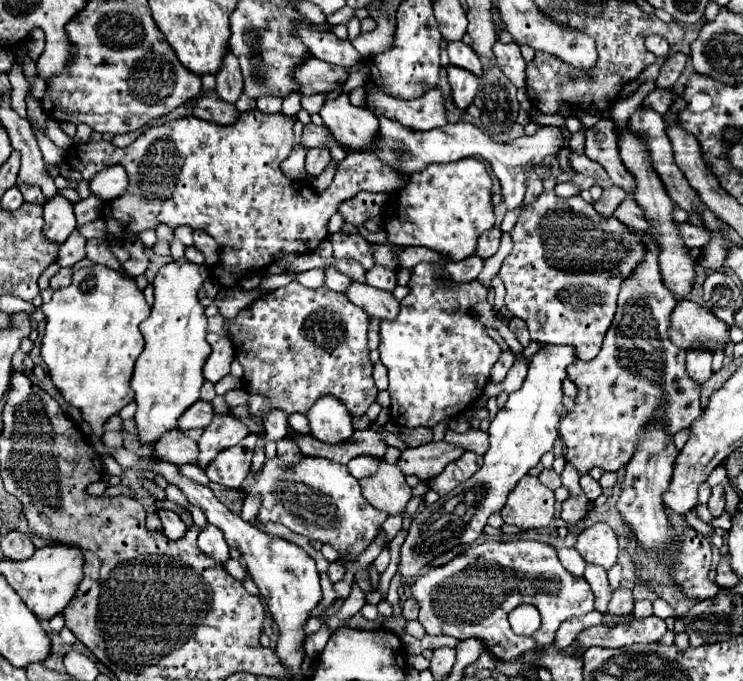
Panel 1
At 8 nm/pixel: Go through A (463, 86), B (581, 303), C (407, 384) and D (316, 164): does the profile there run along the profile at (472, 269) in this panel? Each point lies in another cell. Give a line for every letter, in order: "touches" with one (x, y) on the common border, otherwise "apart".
A: apart
B: apart
C: touches (457, 282)
D: apart

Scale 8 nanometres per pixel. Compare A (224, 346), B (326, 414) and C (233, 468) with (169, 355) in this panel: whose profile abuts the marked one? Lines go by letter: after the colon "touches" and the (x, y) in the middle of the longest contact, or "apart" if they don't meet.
A: touches (207, 357)
B: apart
C: apart

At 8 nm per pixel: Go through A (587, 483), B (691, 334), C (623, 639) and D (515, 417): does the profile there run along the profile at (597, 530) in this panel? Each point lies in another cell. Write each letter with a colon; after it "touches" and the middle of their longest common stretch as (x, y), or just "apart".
A: apart
B: apart
C: apart
D: apart

